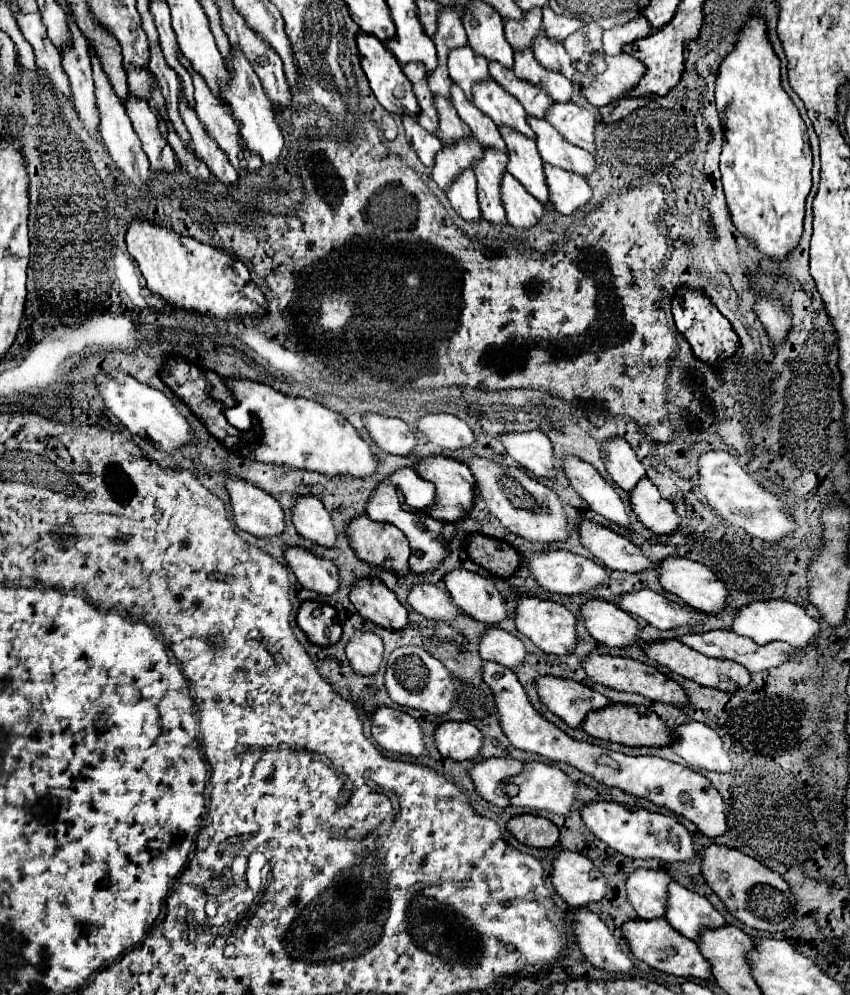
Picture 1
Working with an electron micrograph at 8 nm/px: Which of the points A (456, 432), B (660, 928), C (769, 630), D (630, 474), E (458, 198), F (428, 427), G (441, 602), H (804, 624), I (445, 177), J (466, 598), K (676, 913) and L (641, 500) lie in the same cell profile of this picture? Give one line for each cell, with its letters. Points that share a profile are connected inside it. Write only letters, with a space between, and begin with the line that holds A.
A F
B
C H
D
E
G
I
J
K
L

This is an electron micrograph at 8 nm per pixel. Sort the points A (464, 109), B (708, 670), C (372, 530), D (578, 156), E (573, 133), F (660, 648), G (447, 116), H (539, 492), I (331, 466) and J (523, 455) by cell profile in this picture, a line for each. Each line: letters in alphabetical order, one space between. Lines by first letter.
A
B F
C
D
E
G
H
I
J

